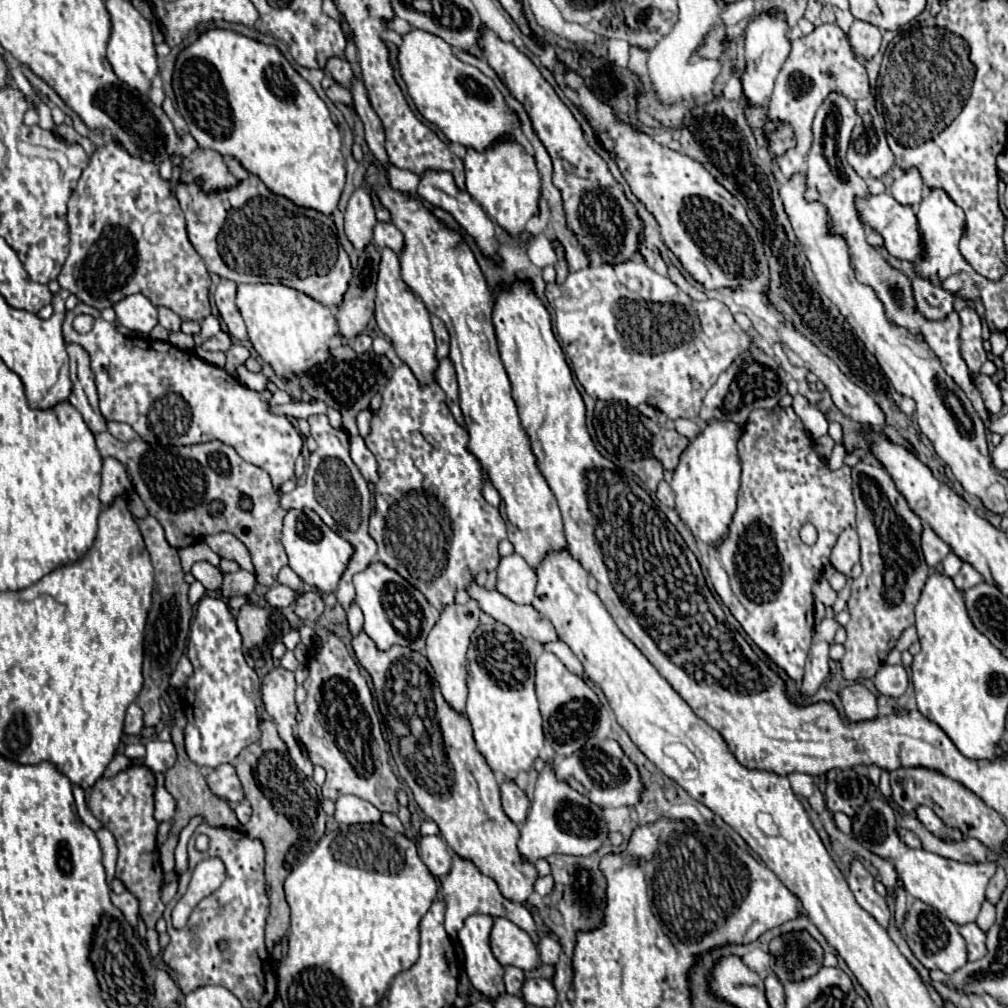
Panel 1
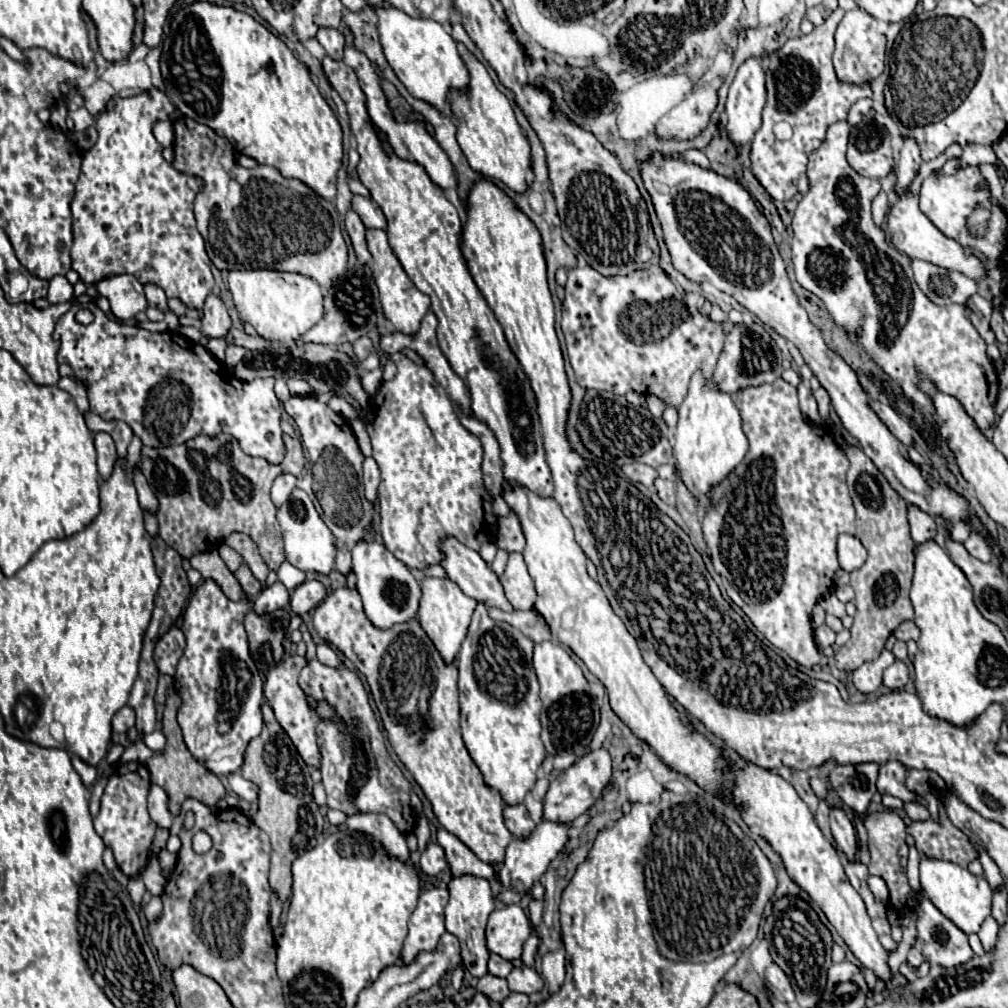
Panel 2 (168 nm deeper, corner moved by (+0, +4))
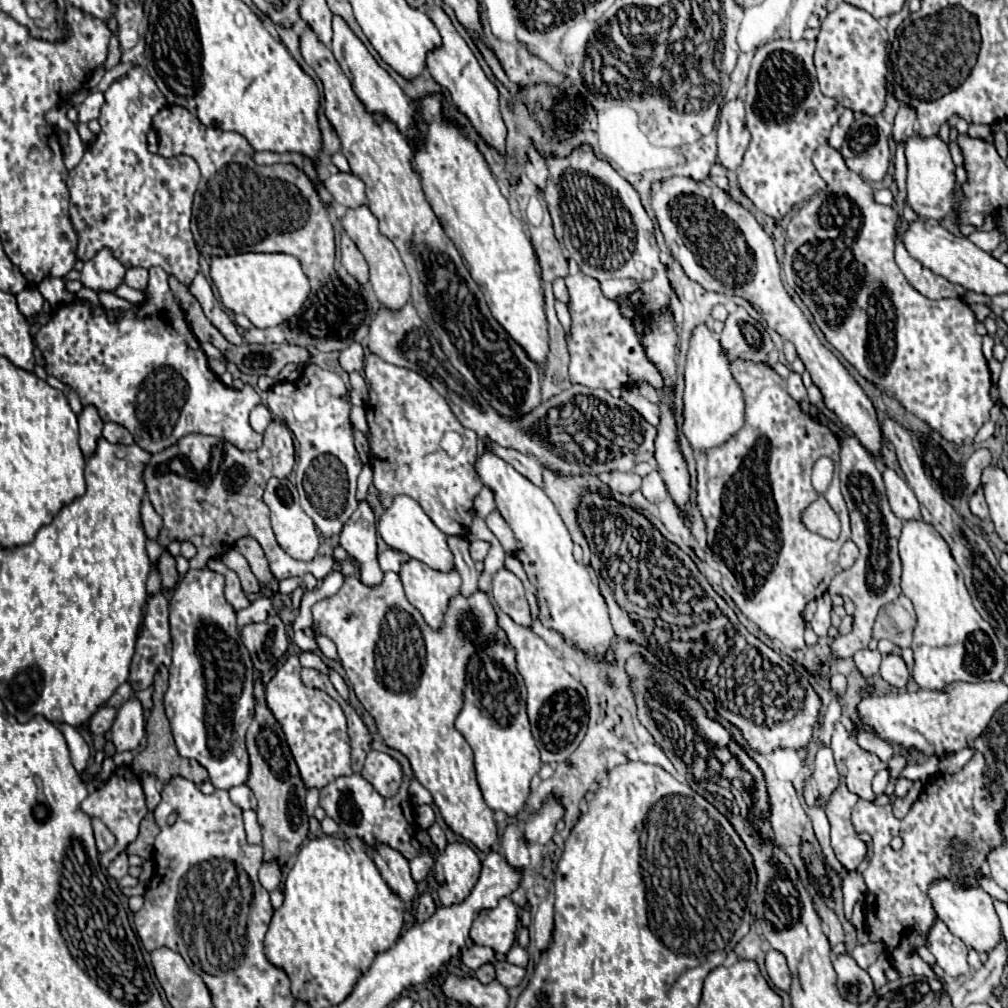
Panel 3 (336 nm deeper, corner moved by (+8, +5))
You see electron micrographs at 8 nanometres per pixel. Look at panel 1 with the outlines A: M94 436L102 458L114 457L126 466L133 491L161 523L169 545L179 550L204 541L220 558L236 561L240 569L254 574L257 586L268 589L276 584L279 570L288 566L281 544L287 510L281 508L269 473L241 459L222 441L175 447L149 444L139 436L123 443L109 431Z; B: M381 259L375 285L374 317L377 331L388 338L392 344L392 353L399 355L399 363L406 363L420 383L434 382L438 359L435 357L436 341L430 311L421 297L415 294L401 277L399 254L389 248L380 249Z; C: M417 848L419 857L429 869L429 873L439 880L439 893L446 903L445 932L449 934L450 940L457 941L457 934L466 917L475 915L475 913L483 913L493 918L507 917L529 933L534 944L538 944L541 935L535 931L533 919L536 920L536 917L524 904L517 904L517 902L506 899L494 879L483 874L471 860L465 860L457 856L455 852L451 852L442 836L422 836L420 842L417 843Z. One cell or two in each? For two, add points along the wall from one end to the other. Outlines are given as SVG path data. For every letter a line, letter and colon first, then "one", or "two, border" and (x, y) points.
A: two, border (204, 540), (209, 534), (215, 532), (230, 532), (248, 550), (255, 574)
B: one
C: two, border (451, 852), (451, 865), (448, 873), (438, 879)

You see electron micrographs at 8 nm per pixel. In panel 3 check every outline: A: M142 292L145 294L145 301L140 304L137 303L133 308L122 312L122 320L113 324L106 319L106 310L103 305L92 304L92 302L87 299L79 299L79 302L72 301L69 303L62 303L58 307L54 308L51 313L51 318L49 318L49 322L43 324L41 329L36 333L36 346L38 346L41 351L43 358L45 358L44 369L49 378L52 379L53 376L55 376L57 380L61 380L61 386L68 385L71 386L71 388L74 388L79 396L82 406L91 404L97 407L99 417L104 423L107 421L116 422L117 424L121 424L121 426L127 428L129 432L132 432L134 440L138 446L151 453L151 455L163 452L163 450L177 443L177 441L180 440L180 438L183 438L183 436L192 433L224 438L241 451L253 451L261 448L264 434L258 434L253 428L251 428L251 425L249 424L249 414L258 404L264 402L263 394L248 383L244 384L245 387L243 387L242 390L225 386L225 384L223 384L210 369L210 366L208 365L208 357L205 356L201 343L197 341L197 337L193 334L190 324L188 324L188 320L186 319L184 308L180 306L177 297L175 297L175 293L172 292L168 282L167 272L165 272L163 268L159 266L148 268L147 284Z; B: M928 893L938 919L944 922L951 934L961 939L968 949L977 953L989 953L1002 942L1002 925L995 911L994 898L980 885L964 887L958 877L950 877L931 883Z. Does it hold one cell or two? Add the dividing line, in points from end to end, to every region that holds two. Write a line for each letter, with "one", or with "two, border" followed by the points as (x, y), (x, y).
A: one
B: one

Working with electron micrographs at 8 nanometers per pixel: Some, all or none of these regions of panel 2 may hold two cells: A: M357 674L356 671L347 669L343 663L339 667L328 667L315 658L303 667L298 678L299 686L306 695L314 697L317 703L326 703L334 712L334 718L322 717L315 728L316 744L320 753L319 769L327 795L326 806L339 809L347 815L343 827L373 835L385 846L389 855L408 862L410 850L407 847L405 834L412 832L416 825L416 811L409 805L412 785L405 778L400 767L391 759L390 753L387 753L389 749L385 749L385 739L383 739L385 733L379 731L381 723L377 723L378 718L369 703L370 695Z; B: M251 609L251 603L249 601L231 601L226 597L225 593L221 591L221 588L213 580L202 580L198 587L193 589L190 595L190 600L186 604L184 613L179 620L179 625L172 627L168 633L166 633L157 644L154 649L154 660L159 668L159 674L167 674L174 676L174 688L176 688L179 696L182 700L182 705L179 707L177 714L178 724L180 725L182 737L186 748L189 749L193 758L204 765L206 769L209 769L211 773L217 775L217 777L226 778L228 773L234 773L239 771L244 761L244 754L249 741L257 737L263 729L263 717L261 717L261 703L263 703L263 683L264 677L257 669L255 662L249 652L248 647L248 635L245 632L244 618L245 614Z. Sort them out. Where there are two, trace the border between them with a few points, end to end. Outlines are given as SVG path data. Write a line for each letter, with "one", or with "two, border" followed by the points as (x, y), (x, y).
A: two, border (347, 815), (357, 811), (382, 812), (404, 835)
B: two, border (179, 625), (185, 639), (185, 646), (176, 665), (174, 675)

